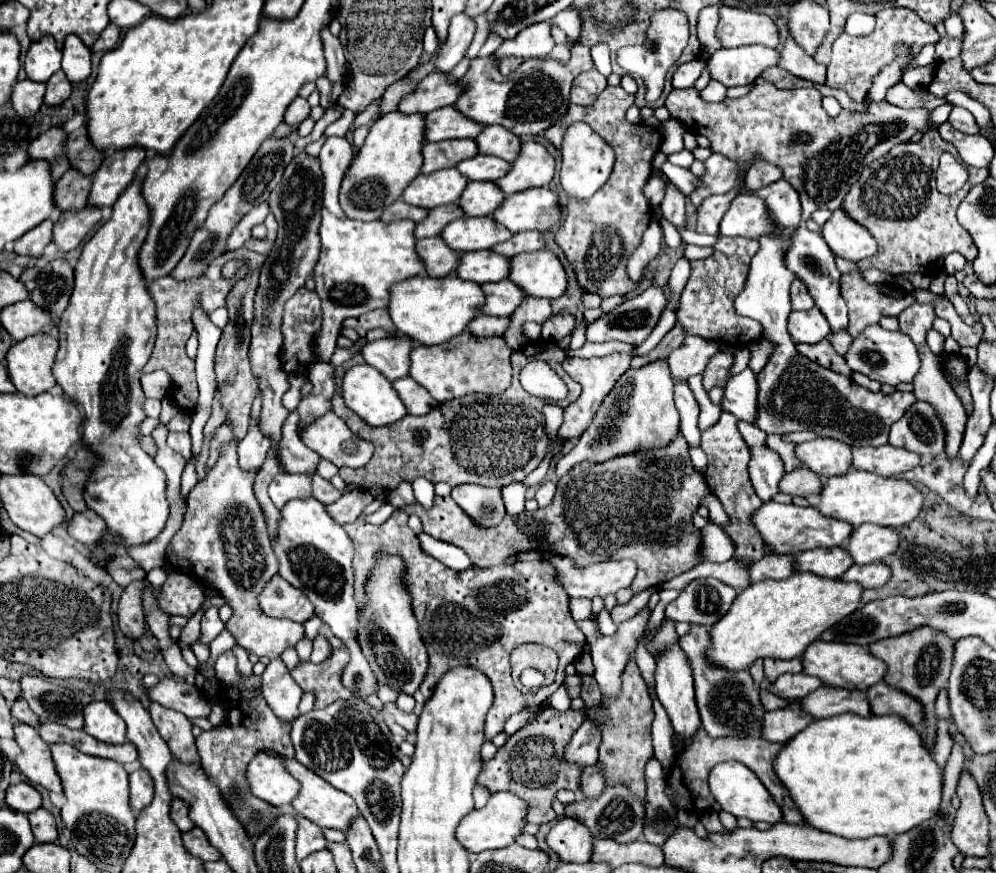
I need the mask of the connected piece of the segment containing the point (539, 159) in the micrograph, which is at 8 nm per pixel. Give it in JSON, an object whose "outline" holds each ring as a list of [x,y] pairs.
{"outline":[[[523,142],[519,156],[511,164],[511,170],[495,180],[505,194],[515,194],[527,188],[541,188],[551,182],[555,174],[553,156],[539,142]]]}

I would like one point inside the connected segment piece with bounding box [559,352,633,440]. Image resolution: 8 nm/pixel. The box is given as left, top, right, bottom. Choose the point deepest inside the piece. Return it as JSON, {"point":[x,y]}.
{"point":[596,375]}

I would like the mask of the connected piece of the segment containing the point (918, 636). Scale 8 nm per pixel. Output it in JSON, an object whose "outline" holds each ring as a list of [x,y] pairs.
{"outline":[[[921,626],[919,630],[913,630],[911,634],[903,634],[899,638],[887,638],[883,642],[875,642],[869,646],[871,654],[881,658],[887,664],[885,682],[891,688],[897,688],[909,696],[913,696],[921,706],[927,722],[927,736],[923,738],[925,746],[931,748],[937,734],[937,718],[935,718],[935,698],[937,692],[947,686],[947,678],[951,672],[951,654],[953,654],[953,640],[945,634],[939,634],[935,630],[929,630],[927,626]]]}

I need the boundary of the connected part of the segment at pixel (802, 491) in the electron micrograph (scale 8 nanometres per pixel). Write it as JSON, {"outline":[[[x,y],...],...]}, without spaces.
{"outline":[[[799,468],[793,472],[787,472],[781,482],[779,482],[779,490],[789,494],[789,496],[803,496],[803,498],[815,498],[819,496],[819,486],[823,484],[823,480],[807,470],[807,468]]]}

